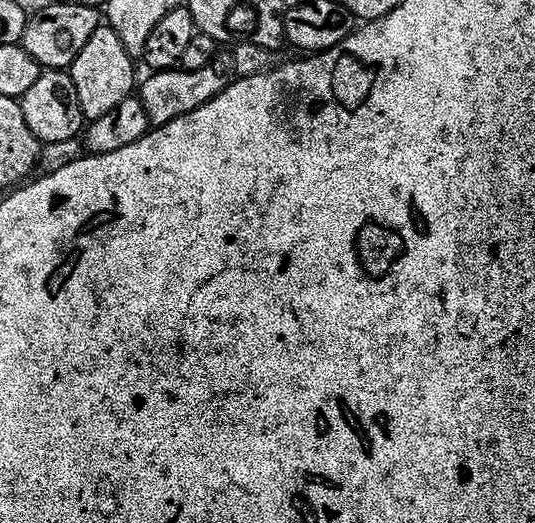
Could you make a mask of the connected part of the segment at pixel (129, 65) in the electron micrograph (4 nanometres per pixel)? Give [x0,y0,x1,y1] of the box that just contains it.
[68,26,136,122]

